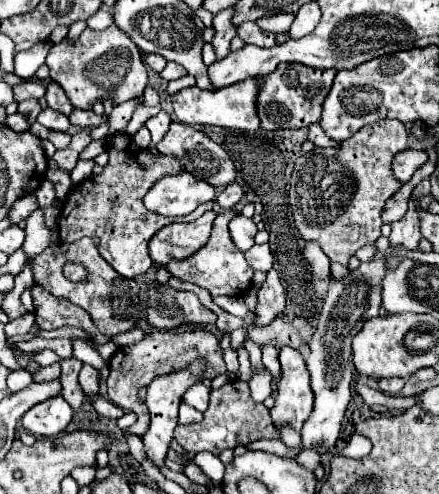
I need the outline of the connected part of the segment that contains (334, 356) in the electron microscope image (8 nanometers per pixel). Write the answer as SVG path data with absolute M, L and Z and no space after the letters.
M410 201L408 213L400 221L392 223L392 233L390 233L388 241L390 241L390 247L386 251L376 251L372 261L360 263L360 267L350 271L344 279L334 279L334 277L330 279L330 287L324 297L324 307L318 317L318 329L310 341L310 355L306 359L306 365L308 365L310 377L312 377L314 411L304 421L304 427L300 431L302 445L306 449L296 457L296 461L310 471L314 471L320 461L320 455L314 451L314 447L316 445L330 447L340 437L342 419L344 419L346 407L352 399L350 381L352 381L354 373L352 373L352 365L350 365L350 343L352 343L354 335L362 329L362 325L370 317L376 317L380 313L380 283L386 275L384 257L392 255L396 247L404 247L408 251L418 249L420 221L418 221L418 211L412 201Z

